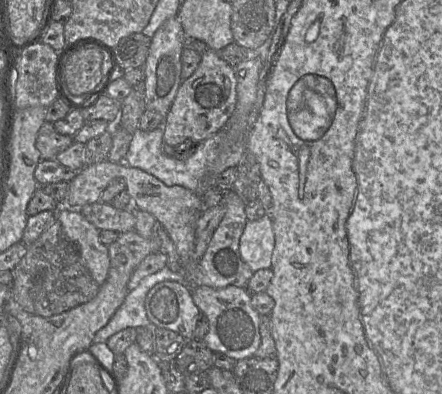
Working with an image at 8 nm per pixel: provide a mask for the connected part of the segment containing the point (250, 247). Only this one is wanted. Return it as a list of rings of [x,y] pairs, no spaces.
[[[269,214],[258,220],[247,220],[240,237],[239,251],[252,272],[272,267],[274,244],[274,231]]]

